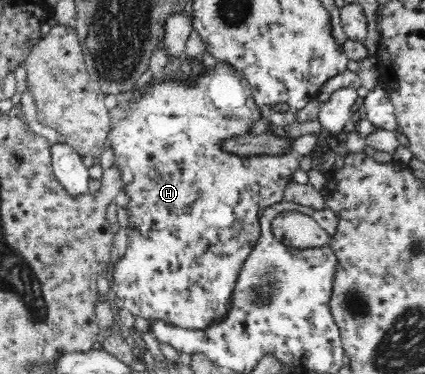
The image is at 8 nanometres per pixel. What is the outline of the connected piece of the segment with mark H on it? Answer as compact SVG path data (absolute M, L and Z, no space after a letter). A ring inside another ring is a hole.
M217 62L216 65L212 69L205 68L205 71L199 73L195 79L191 81L180 81L176 78L168 78L164 77L160 81L152 82L148 84L145 82L143 86L134 87L129 93L125 93L122 95L118 95L118 103L115 107L109 109L108 116L110 116L110 131L108 131L108 135L106 135L106 141L108 143L108 147L112 148L112 154L106 158L106 166L114 167L114 169L118 168L120 170L120 187L122 191L124 191L129 197L129 203L125 207L127 211L127 215L129 218L130 223L128 223L128 238L127 238L127 247L126 247L126 254L122 259L116 262L115 265L112 266L111 272L109 273L108 277L110 280L110 300L112 303L117 305L120 310L128 310L130 313L134 314L138 317L143 317L148 323L155 322L156 320L160 320L162 322L168 322L172 324L172 326L184 328L185 330L201 330L213 325L218 325L222 323L222 320L227 318L228 312L232 307L233 302L233 294L236 291L236 283L238 283L238 277L240 277L240 271L242 271L242 267L244 267L244 262L252 253L252 249L256 247L256 243L258 243L258 239L261 237L261 224L260 224L260 216L261 213L265 208L269 206L276 205L278 203L283 202L284 200L284 190L286 186L292 181L292 173L298 170L298 156L296 154L288 154L282 156L276 155L234 155L233 153L228 153L223 148L223 143L230 138L237 138L238 136L243 136L252 132L252 125L256 123L259 119L262 119L263 113L261 109L258 107L258 104L255 102L254 97L252 97L252 90L247 83L246 79L236 71L231 65L227 63L219 63Z

